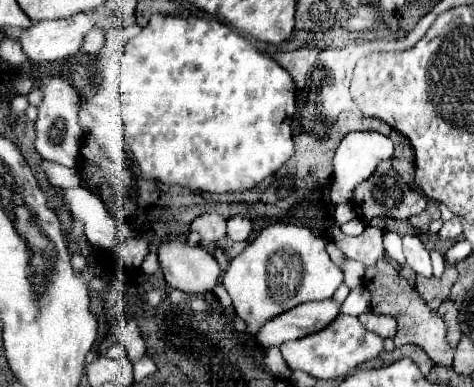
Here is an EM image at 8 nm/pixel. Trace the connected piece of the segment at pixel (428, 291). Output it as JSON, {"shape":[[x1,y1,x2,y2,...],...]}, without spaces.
{"shape":[[448,267,444,271,444,275,440,279,436,277,416,277,416,291,420,293,420,297,424,299,424,303,436,311,440,307,440,303,444,299,448,299,448,293,450,293,450,287,456,283,458,279,458,271,456,267]]}

